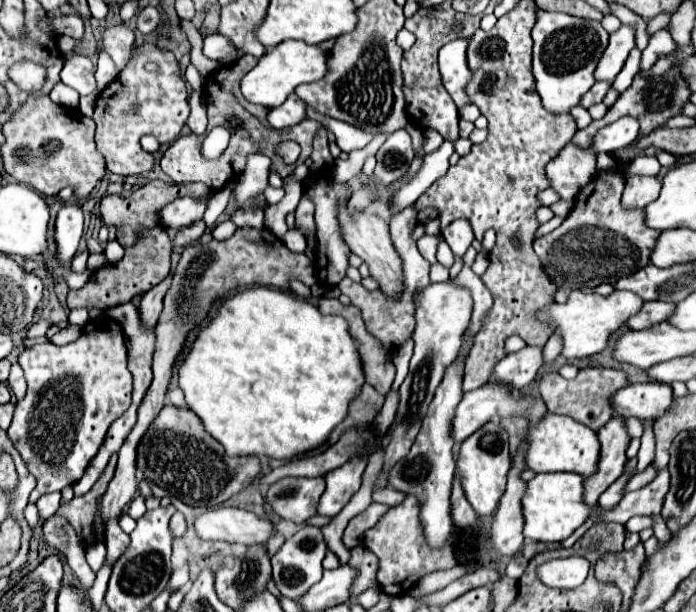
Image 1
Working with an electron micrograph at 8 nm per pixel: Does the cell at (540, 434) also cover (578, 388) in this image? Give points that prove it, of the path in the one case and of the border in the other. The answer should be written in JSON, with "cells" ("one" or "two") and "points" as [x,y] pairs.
{"cells":"two","points":[[547,413],[569,416],[570,418],[573,418],[574,420],[577,420],[578,422],[585,424],[586,426],[588,426],[588,428],[597,431]]}

